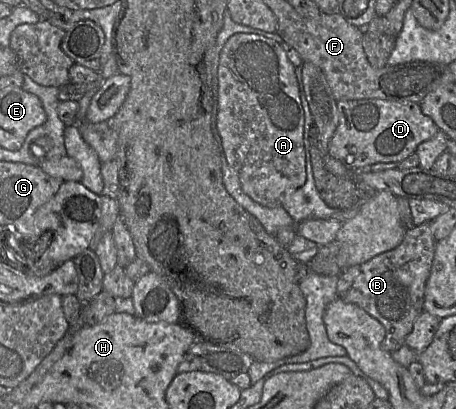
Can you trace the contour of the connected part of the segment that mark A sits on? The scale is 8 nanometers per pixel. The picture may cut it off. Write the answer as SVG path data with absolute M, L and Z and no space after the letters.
M256 34L232 35L219 54L217 129L223 152L228 165L237 173L242 190L255 202L267 207L282 205L287 193L306 182L305 116L295 69L281 44Z

